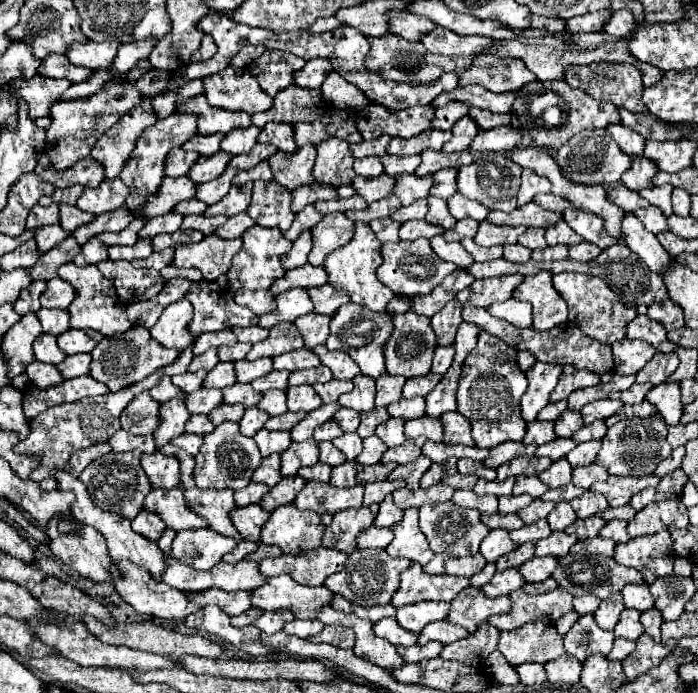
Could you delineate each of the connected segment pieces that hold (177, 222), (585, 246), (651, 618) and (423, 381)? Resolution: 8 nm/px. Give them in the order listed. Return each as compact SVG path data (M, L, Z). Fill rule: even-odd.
M173 211L165 213L165 215L159 215L159 217L153 217L145 223L139 237L149 237L151 239L151 237L161 235L161 233L175 233L181 227L181 221L183 221L183 217L173 213Z
M579 243L579 245L571 245L569 247L569 259L575 259L575 261L593 261L597 255L601 253L601 249L597 249L597 245L593 243Z
M649 609L645 613L641 613L641 623L645 627L645 631L653 637L653 641L661 641L661 623L663 623L663 617L661 617L661 611L659 609Z
M429 373L425 377L413 377L413 379L407 379L405 387L403 387L403 397L405 399L411 399L411 397L425 397L437 383L441 381L441 375L437 373Z

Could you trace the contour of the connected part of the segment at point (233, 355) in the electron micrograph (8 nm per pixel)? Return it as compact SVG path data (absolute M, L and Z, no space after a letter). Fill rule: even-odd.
M237 343L233 347L219 347L219 359L221 361L239 361L245 359L245 355L251 351L253 345L249 343Z

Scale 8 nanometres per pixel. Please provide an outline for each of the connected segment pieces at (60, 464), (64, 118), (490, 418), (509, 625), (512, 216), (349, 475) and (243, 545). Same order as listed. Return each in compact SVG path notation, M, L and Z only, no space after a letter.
M189 347L189 349L185 349L179 355L179 359L175 363L159 369L151 377L147 377L145 381L141 381L137 385L131 385L129 389L121 389L117 393L99 395L99 397L87 397L87 399L81 399L81 401L75 401L75 403L57 405L57 407L51 407L51 409L43 411L35 419L31 419L31 433L29 433L29 437L25 441L21 441L21 443L15 445L17 453L31 455L31 457L37 455L41 459L41 465L37 469L33 469L33 473L29 475L29 479L31 481L43 481L45 477L51 477L51 471L53 469L65 469L71 453L75 453L79 449L85 449L89 445L95 445L95 443L103 443L109 437L113 437L121 429L119 427L119 415L125 409L125 405L129 405L129 401L137 393L151 389L163 375L185 373L187 367L189 367L189 363L191 363L191 359L193 359L193 353L191 353L191 347Z
M117 83L109 89L103 89L87 99L75 99L75 101L57 101L51 105L51 125L45 129L47 143L45 153L51 159L51 165L57 171L69 169L79 159L87 157L95 145L95 141L105 133L109 127L113 127L121 115L141 103L141 93L135 89L133 83Z
M479 331L477 347L463 363L457 389L457 411L469 419L477 447L493 449L509 439L523 441L527 423L521 417L519 401L525 389L527 379L517 365L517 351L511 345L505 345L505 341Z
M561 587L541 595L527 595L523 591L513 591L509 593L509 599L513 603L513 609L509 613L489 617L489 623L501 631L513 631L523 623L537 619L545 621L547 625L553 625L559 617L563 617L573 609L571 605L573 595Z
M531 201L531 203L523 205L523 207L517 207L511 213L491 211L487 219L497 223L497 225L511 225L511 227L523 225L523 227L543 227L545 229L545 227L555 225L561 219L561 215L557 215L553 211L545 211L537 203Z
M345 461L343 465L333 467L331 483L333 483L335 487L353 487L353 485L359 485L357 473L359 473L361 469L363 469L361 463L357 463L357 461Z
M241 541L231 553L227 553L225 557L223 557L223 561L225 563L239 563L241 559L245 559L249 553L253 553L257 549L257 543L253 543L253 541Z

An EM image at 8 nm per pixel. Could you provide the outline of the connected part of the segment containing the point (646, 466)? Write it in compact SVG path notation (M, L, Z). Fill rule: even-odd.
M661 417L647 419L625 419L609 427L603 437L603 447L597 455L597 463L605 465L611 475L651 475L655 467L671 455L671 447L667 443L667 425Z

